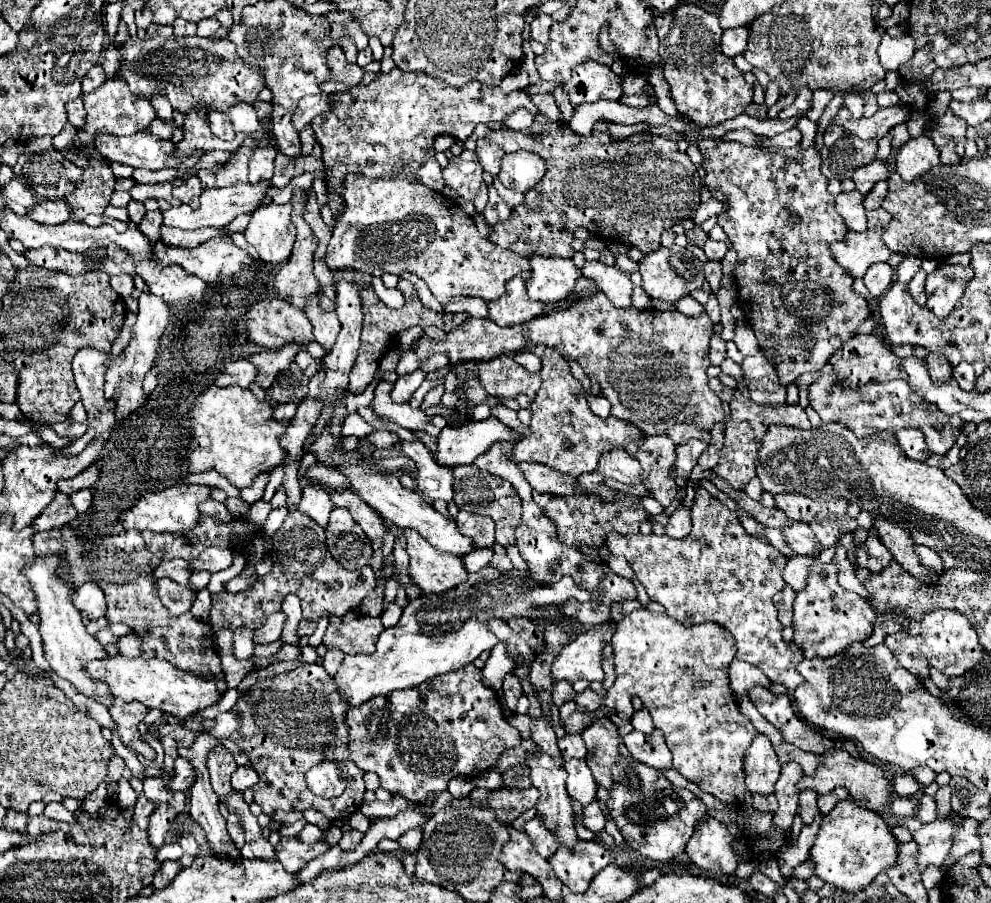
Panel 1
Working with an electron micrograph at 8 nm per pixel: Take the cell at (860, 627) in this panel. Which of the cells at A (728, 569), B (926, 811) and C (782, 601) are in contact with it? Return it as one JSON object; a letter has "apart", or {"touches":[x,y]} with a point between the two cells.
{"A":{"touches":[799,647]},"B":"apart","C":{"touches":[792,608]}}

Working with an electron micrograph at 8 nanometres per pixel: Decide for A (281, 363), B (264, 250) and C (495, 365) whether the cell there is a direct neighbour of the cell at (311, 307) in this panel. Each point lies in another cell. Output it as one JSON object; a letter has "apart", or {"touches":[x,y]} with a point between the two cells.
{"A":"apart","B":"apart","C":"apart"}

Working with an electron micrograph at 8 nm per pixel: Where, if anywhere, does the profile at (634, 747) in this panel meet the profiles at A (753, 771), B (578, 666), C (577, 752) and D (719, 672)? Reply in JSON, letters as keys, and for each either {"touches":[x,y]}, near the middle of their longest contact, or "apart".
{"A":"apart","B":"apart","C":"apart","D":{"touches":[666,745]}}

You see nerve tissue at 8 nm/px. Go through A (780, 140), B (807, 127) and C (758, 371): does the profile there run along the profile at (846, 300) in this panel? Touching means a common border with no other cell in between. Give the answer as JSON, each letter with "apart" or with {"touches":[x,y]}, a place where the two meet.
{"A":{"touches":[779,147]},"B":{"touches":[805,148]},"C":{"touches":[777,375]}}

